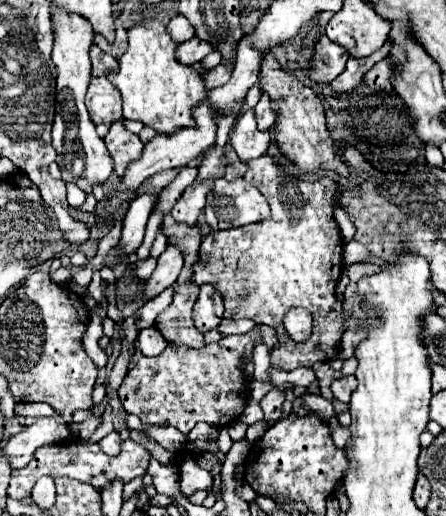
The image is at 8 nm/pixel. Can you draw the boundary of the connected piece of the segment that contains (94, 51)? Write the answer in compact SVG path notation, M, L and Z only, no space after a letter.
M92 44L90 48L90 58L92 58L92 76L106 76L112 70L114 72L118 70L118 62L106 52L102 52L96 44Z

